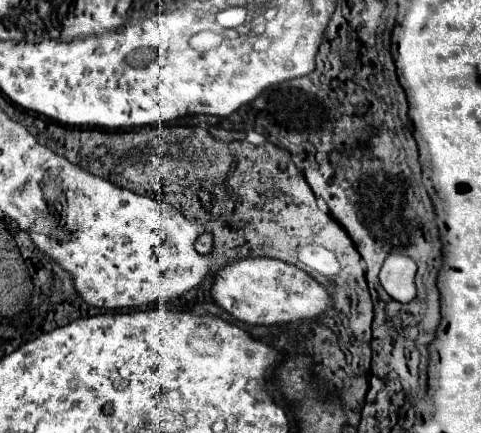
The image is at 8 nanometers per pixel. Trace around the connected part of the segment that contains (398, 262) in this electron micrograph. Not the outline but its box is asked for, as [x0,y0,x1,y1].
[380,255,416,303]

